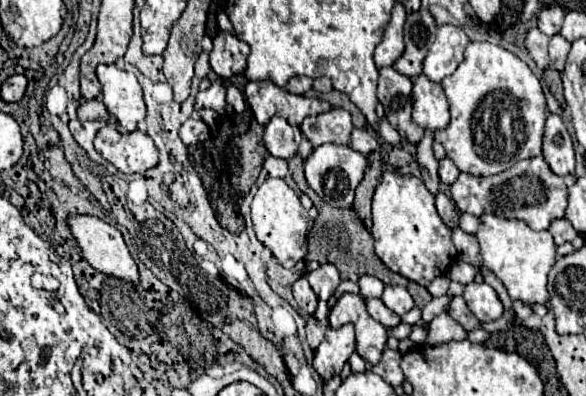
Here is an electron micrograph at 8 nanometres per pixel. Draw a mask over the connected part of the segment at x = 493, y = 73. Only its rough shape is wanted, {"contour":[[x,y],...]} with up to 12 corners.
{"contour":[[470,42],[440,84],[434,140],[460,172],[542,154],[540,80],[498,44]]}

